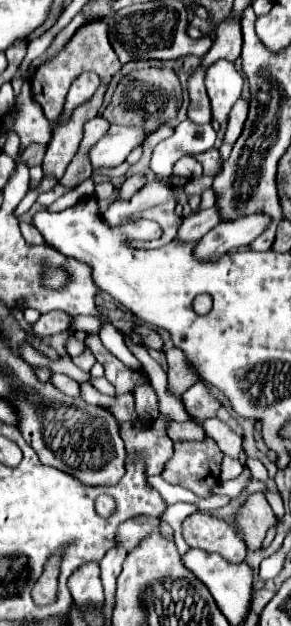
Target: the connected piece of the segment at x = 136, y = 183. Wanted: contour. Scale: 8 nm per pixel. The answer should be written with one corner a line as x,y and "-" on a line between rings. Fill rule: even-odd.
134,175
134,177
126,179
126,181
120,185
118,193
116,193
116,201
126,201
126,199
130,199
138,189
142,189
142,185
144,185
144,175

